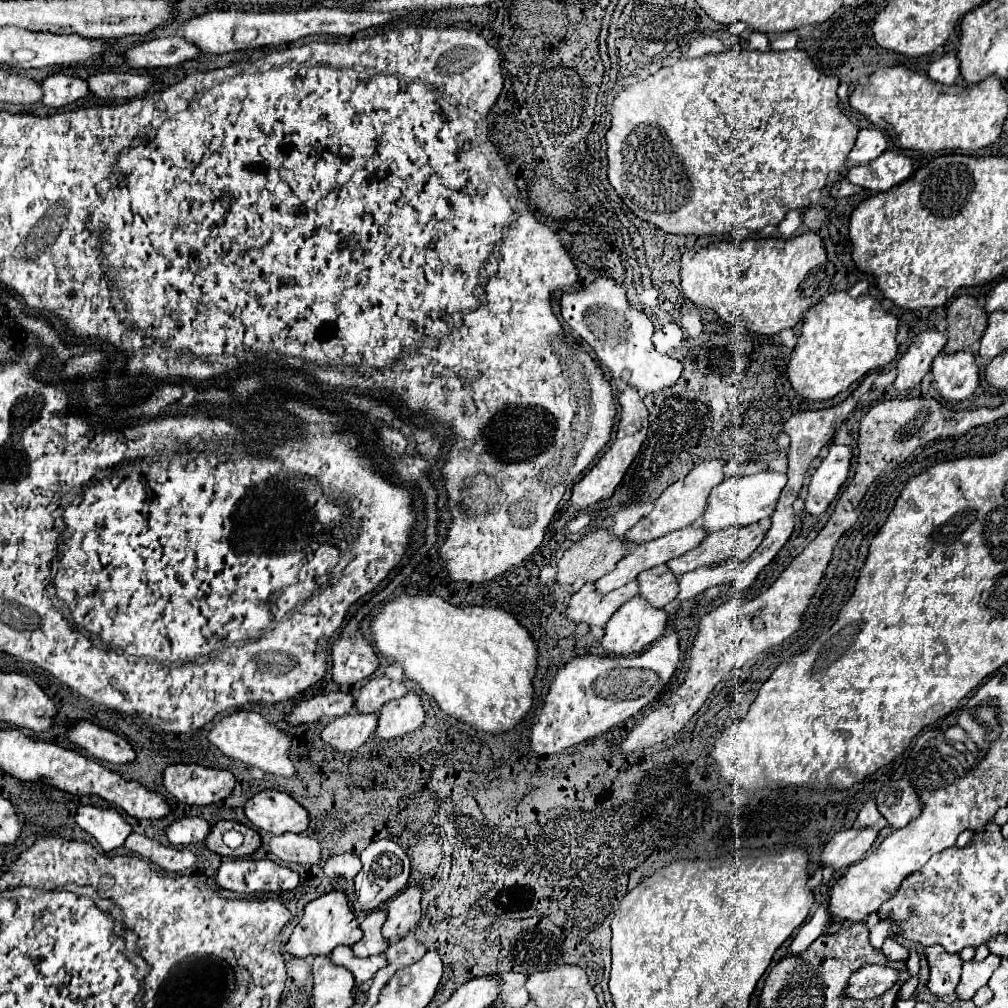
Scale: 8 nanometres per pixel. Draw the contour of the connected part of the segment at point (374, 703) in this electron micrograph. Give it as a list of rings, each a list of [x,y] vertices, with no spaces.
[[[374,677],[362,685],[360,691],[356,691],[354,707],[358,713],[376,713],[382,703],[390,699],[398,699],[406,695],[406,687],[398,681],[392,681],[388,677]]]

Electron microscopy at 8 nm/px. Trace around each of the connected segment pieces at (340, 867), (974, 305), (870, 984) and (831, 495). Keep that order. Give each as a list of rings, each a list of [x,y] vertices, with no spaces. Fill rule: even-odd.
[[[334,855],[326,861],[324,865],[324,873],[328,877],[346,877],[346,879],[354,879],[356,873],[360,871],[362,863],[356,855]]]
[[[958,295],[948,307],[948,343],[946,353],[970,349],[988,325],[988,313],[978,305],[978,299],[972,295]]]
[[[882,965],[860,967],[858,971],[850,975],[844,995],[852,999],[860,999],[860,1001],[874,999],[882,995],[884,991],[888,991],[896,983],[896,977],[898,973],[890,967],[882,967]]]
[[[830,445],[828,457],[812,475],[806,497],[806,511],[810,515],[822,515],[836,499],[840,487],[848,479],[852,461],[852,449],[848,445]]]

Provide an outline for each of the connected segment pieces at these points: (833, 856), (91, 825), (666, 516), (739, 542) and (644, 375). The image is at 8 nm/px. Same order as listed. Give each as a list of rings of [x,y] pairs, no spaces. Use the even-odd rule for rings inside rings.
[[[852,827],[836,833],[824,847],[822,865],[832,865],[834,869],[850,867],[864,857],[864,853],[874,845],[876,837],[878,831],[874,827]]]
[[[82,805],[76,815],[76,823],[90,833],[100,847],[108,853],[124,845],[126,837],[132,833],[132,827],[116,809],[100,809],[92,805]]]
[[[702,461],[698,463],[684,479],[680,479],[678,483],[672,483],[656,501],[654,509],[650,515],[646,515],[644,519],[640,519],[626,535],[624,539],[630,543],[630,545],[638,545],[638,543],[644,543],[644,541],[650,541],[650,539],[658,539],[662,535],[668,535],[670,531],[676,531],[676,529],[682,529],[682,527],[688,527],[692,525],[694,521],[698,521],[706,507],[708,507],[708,495],[710,491],[720,485],[724,481],[724,461]]]
[[[758,523],[714,531],[708,533],[708,537],[696,549],[684,553],[682,557],[670,559],[666,565],[672,569],[674,575],[684,575],[702,565],[716,565],[732,557],[746,561],[764,537],[766,529],[762,529]]]
[[[598,277],[592,283],[582,285],[578,291],[562,293],[558,303],[562,319],[594,349],[602,367],[610,369],[618,391],[634,385],[646,393],[656,393],[678,381],[682,373],[680,361],[666,357],[654,349],[652,321],[628,303],[624,287],[614,279]]]

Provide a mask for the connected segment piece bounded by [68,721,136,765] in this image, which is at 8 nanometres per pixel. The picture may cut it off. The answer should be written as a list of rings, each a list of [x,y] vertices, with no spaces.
[[[80,721],[74,727],[70,727],[68,739],[72,743],[76,743],[78,747],[86,749],[92,757],[96,757],[100,761],[124,765],[124,763],[132,763],[136,759],[132,745],[124,737],[120,737],[108,729],[102,729],[94,723],[88,723],[88,721]]]

